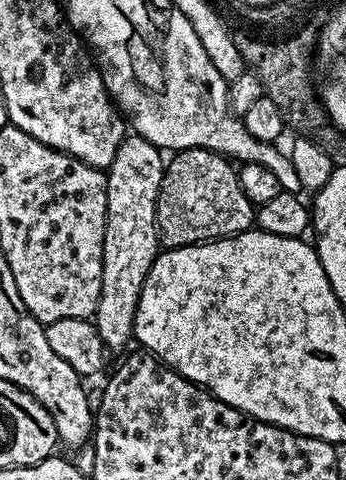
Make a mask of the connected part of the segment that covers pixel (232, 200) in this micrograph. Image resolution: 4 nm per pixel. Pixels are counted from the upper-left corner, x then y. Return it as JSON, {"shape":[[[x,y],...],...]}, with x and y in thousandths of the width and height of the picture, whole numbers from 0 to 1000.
{"shape":[[[517,313],[477,340],[451,425],[457,500],[483,521],[699,488],[740,463],[740,431],[694,392],[688,354],[613,313]]]}

